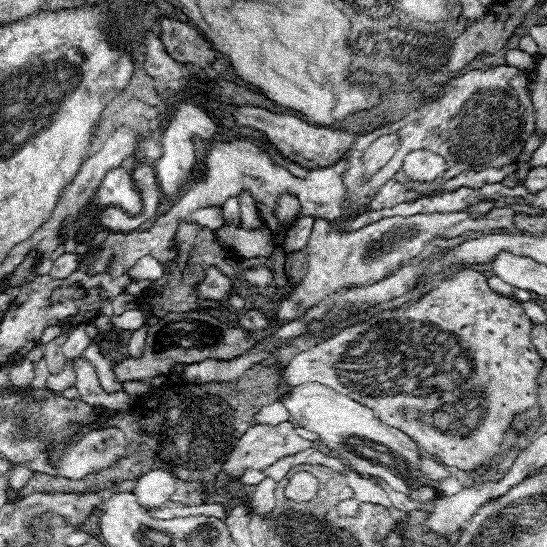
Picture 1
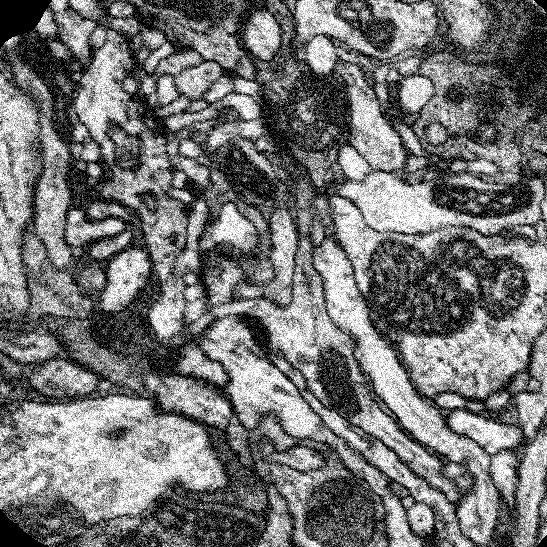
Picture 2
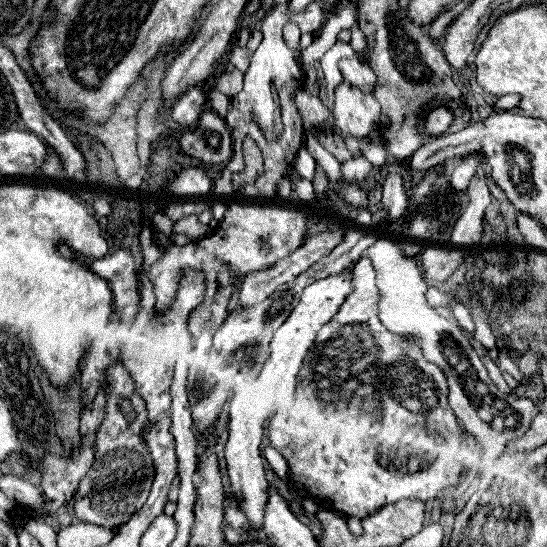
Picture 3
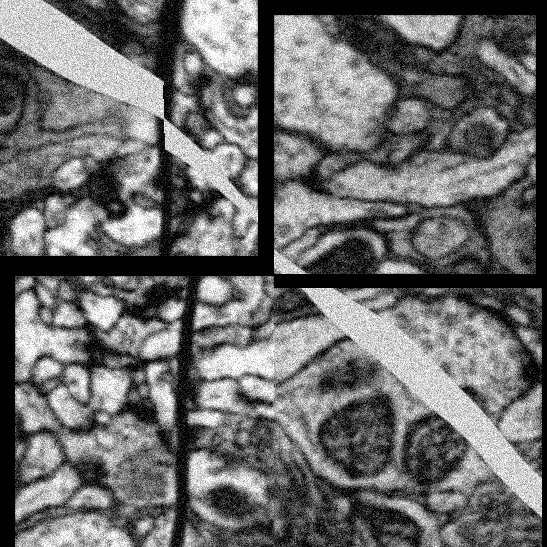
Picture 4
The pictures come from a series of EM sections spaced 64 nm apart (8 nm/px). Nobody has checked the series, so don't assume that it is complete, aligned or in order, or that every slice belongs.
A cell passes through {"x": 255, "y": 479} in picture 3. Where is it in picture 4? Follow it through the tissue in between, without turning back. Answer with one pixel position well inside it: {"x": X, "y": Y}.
{"x": 283, "y": 350}

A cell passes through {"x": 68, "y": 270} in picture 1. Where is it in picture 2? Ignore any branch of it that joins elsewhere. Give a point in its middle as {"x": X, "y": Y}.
{"x": 91, "y": 154}

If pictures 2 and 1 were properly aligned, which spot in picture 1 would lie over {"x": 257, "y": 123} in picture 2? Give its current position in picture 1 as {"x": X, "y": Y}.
{"x": 157, "y": 384}

